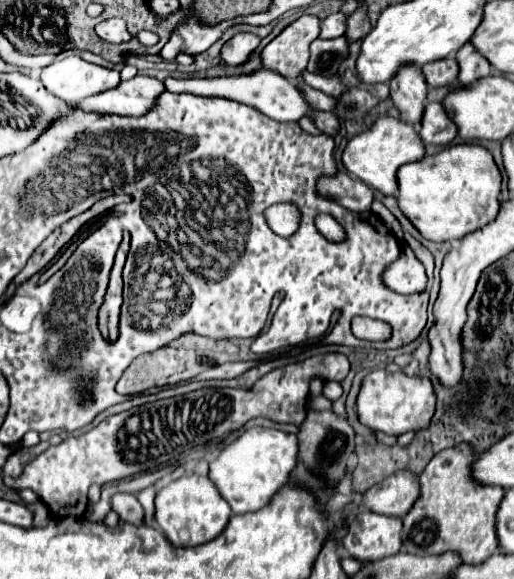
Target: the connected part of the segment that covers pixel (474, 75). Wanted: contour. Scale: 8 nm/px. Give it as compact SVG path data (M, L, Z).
M465 43L459 53L457 53L457 63L459 63L459 83L461 85L471 85L481 77L487 77L491 73L491 65L485 63L485 57L479 57L471 43Z

